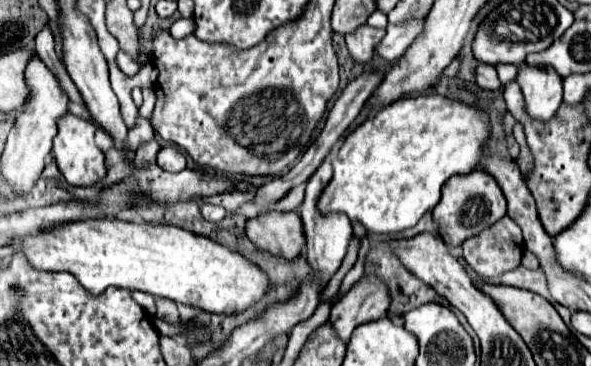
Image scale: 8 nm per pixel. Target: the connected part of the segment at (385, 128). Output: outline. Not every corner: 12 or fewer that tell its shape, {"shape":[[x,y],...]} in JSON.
{"shape":[[400,99],[332,159],[318,211],[414,227],[470,173],[488,115]]}

